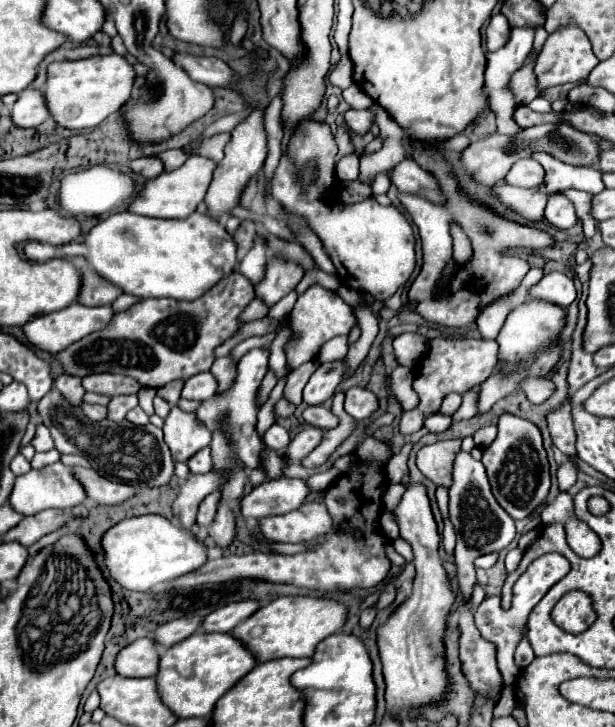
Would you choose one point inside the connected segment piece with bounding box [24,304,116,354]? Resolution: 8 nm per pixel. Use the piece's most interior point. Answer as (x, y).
(53, 332)

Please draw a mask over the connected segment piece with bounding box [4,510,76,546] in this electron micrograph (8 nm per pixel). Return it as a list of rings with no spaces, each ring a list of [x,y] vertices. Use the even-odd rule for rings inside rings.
[[[44,510],[36,516],[24,518],[16,528],[12,528],[12,532],[8,532],[4,536],[4,542],[18,540],[24,546],[32,546],[42,536],[46,536],[50,532],[56,532],[58,528],[62,528],[64,524],[68,524],[72,520],[76,520],[76,516],[72,516],[66,510]]]

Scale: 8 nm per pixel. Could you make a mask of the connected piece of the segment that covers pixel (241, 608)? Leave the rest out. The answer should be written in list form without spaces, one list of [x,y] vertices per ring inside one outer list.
[[[244,600],[244,602],[232,602],[224,608],[218,608],[210,616],[204,618],[202,630],[204,632],[230,632],[240,622],[250,618],[260,608],[258,600]]]

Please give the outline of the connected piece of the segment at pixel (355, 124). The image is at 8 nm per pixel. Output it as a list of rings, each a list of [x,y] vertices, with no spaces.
[[[350,108],[350,110],[344,114],[344,118],[346,118],[348,128],[350,128],[354,134],[360,134],[360,136],[368,134],[368,132],[370,132],[370,126],[374,124],[374,112],[372,112],[372,108],[364,108],[364,110],[352,110],[352,108]]]

